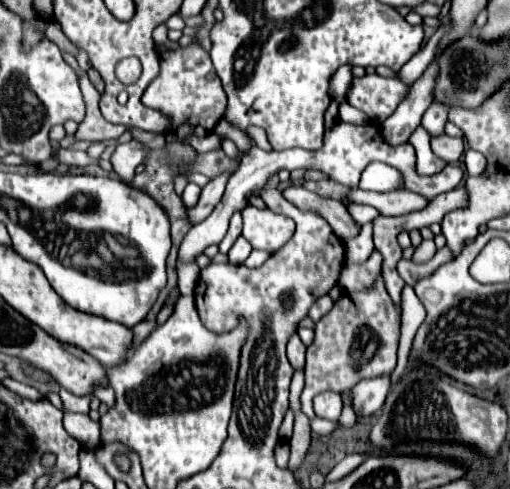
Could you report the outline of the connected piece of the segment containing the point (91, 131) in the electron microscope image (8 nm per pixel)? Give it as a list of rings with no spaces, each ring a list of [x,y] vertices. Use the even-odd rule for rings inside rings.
[[[63,54],[63,58],[79,72],[81,76],[81,92],[83,92],[83,100],[85,100],[85,118],[81,120],[75,138],[77,140],[87,140],[87,142],[107,142],[107,140],[117,140],[127,128],[119,126],[119,124],[111,124],[101,116],[99,110],[99,92],[95,90],[95,86],[89,82],[87,72],[81,70],[77,66],[77,60],[69,54]]]

